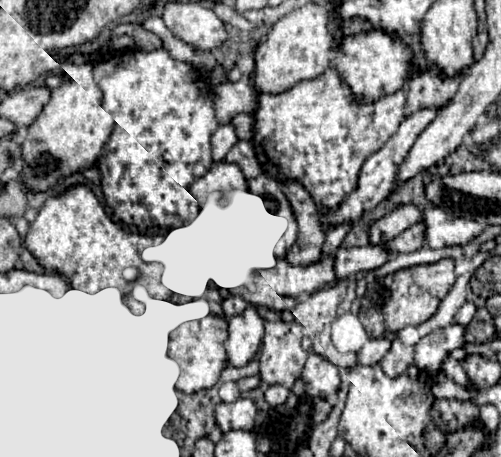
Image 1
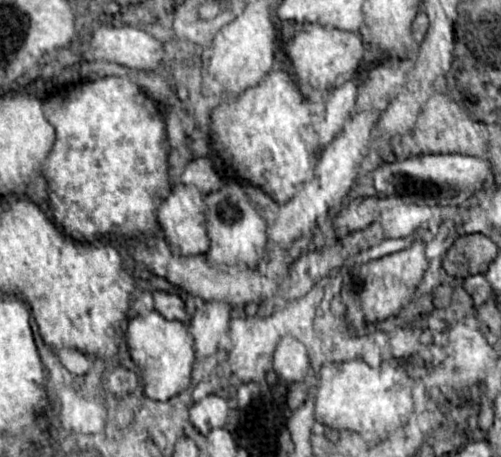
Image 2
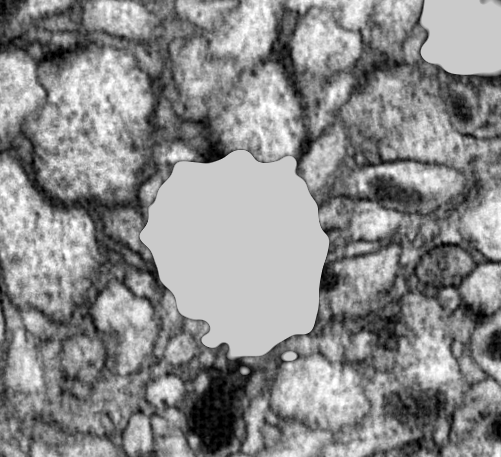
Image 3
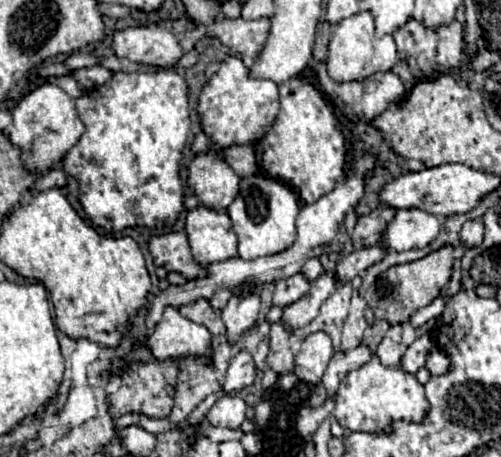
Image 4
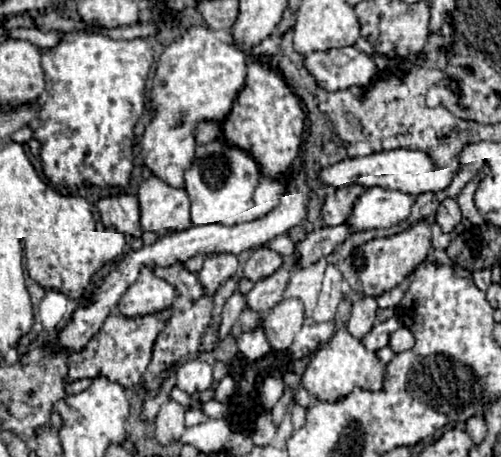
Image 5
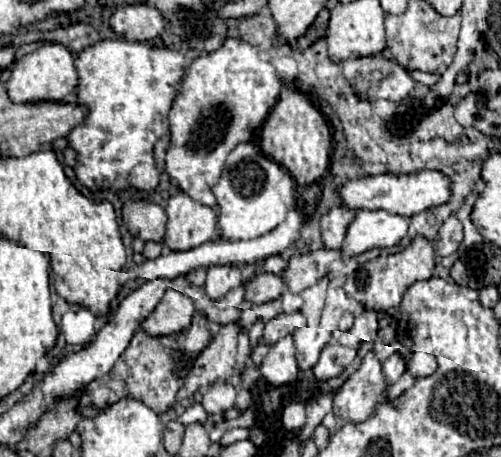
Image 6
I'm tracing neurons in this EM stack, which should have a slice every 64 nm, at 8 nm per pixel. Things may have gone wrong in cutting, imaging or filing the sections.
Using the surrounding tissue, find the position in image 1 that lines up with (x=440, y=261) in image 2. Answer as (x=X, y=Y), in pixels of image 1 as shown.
(x=467, y=277)

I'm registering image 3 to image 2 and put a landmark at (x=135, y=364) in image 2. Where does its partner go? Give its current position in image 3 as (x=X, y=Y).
(x=99, y=336)

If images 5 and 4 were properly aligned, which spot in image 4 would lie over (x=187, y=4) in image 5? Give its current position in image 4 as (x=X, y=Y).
(x=221, y=34)

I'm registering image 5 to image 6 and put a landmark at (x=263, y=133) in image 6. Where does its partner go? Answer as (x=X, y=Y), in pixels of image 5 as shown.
(x=232, y=118)

